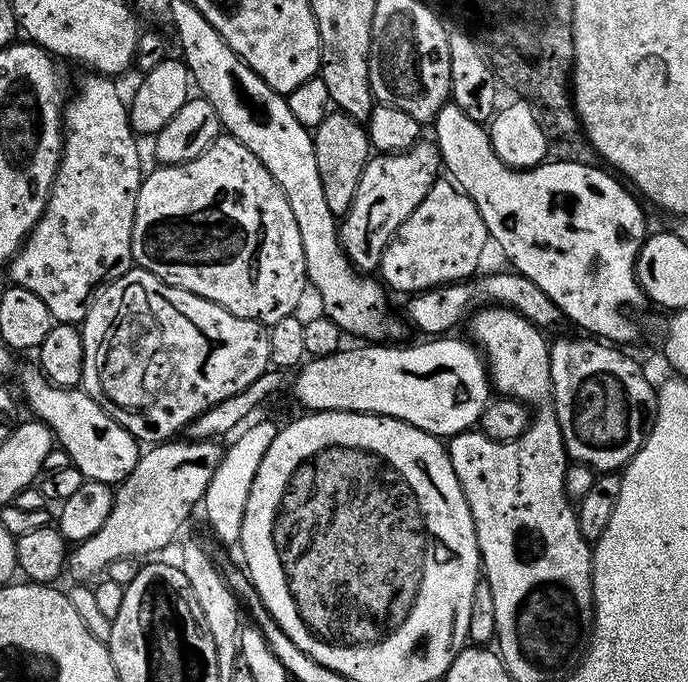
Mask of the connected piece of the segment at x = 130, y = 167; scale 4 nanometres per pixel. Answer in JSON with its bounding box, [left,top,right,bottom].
[6,74,142,325]

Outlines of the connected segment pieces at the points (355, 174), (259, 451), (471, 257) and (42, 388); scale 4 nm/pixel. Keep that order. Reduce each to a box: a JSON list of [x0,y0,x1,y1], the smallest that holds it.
[[314,110,370,217],[202,420,278,537],[378,178,489,294],[20,364,142,486]]

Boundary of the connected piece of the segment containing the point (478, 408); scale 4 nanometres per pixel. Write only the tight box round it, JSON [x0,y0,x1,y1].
[294,338,490,438]

